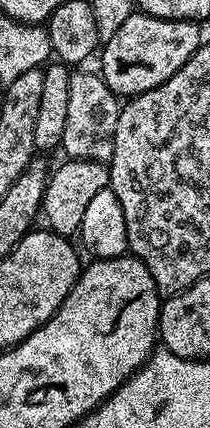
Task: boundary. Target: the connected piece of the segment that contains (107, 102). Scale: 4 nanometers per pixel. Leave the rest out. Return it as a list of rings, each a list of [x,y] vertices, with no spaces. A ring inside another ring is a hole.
[[[75,69],[69,81],[69,110],[65,120],[65,137],[61,151],[67,159],[88,159],[107,163],[113,153],[117,133],[117,117],[121,106],[120,96],[114,95],[105,85],[102,74],[87,69]]]

